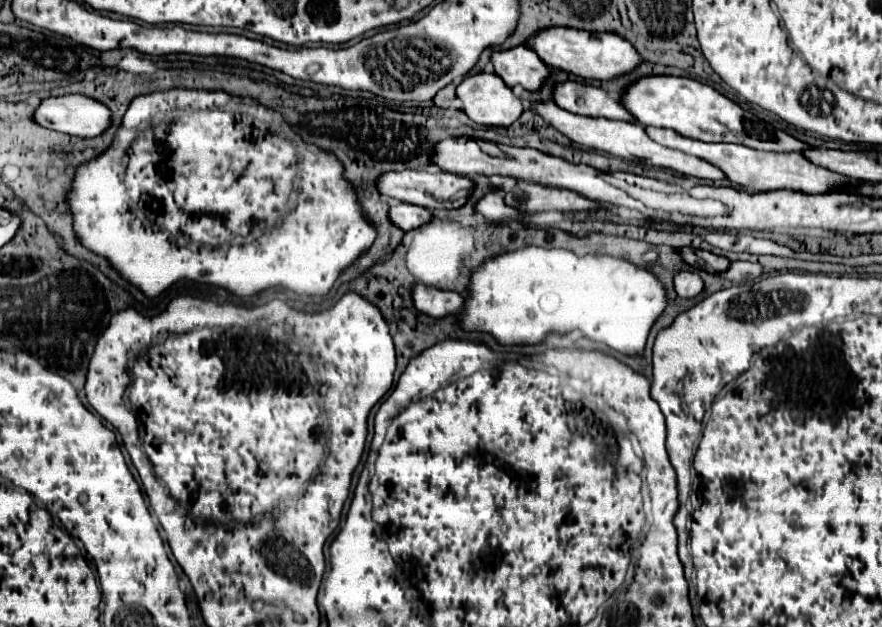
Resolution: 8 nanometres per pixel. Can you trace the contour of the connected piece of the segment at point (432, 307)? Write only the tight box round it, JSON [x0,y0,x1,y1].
[411,283,463,317]

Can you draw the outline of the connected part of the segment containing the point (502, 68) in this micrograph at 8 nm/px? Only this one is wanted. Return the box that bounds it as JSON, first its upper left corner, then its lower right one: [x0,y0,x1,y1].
[493,47,551,91]

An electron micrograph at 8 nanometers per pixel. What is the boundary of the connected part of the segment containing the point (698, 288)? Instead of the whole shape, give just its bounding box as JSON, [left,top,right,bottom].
[675,273,705,299]

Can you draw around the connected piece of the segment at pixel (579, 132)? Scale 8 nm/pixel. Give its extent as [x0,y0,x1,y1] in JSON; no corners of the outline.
[535,101,727,181]

